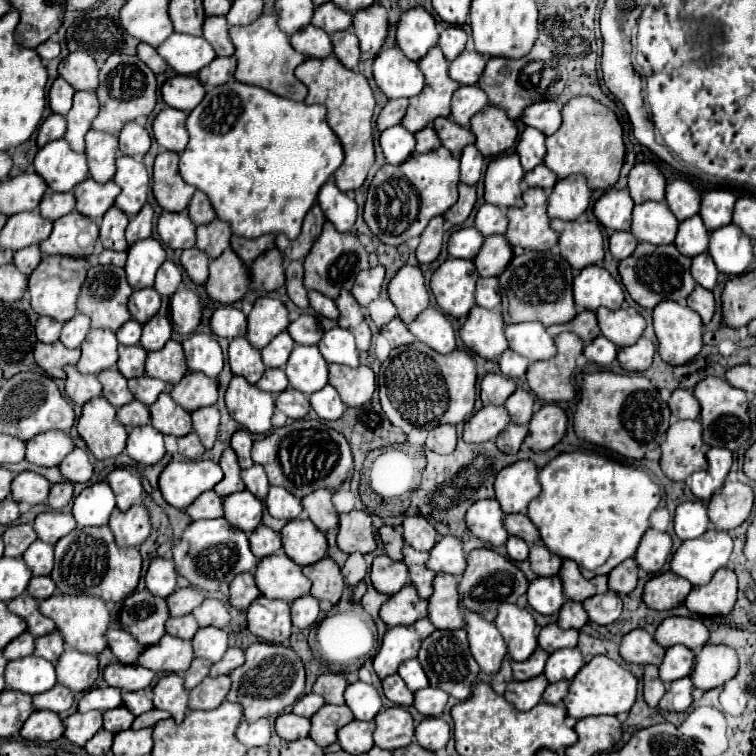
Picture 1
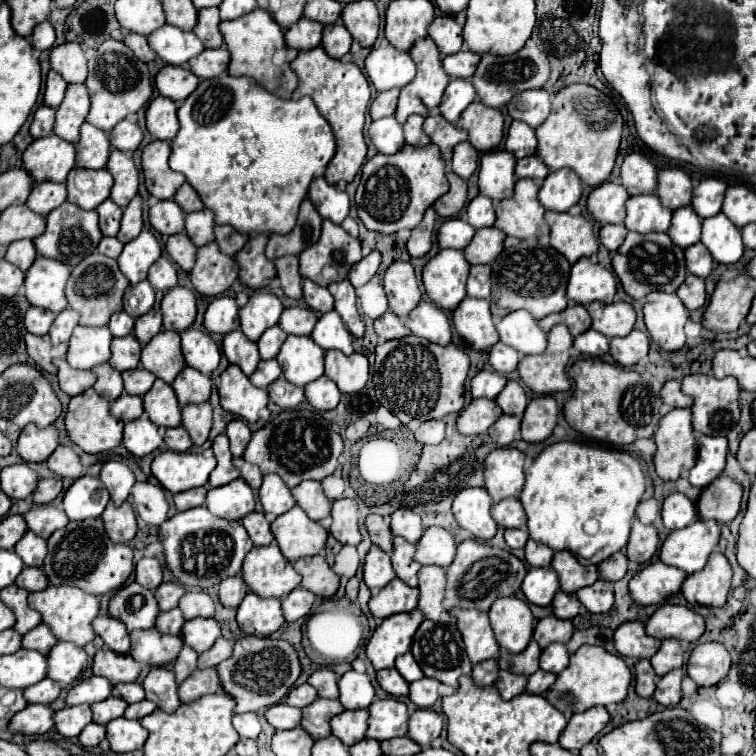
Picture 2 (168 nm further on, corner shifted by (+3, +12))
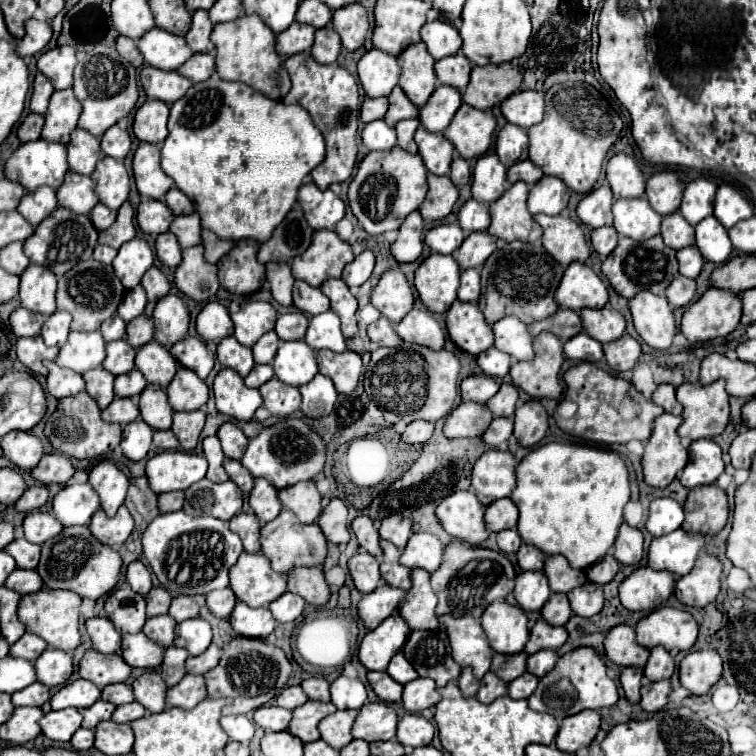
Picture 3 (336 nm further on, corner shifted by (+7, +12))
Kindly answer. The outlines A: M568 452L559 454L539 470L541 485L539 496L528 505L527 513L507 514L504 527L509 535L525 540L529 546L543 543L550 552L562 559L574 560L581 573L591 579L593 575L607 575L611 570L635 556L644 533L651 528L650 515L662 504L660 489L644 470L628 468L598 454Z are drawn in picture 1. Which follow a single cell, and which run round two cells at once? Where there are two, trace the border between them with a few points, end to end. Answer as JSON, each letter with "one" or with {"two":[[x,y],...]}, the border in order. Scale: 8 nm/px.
{"A":{"two":[[527,513],[527,516],[539,532],[541,542]]}}

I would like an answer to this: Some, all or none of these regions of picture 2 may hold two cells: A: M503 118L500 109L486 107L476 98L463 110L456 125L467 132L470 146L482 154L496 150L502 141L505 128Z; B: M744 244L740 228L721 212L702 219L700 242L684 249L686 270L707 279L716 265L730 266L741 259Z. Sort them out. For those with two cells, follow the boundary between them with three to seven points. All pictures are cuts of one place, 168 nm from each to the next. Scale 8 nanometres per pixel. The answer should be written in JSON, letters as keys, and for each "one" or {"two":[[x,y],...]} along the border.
{"A":"one","B":{"two":[[700,242],[710,253],[712,260],[716,264]]}}

